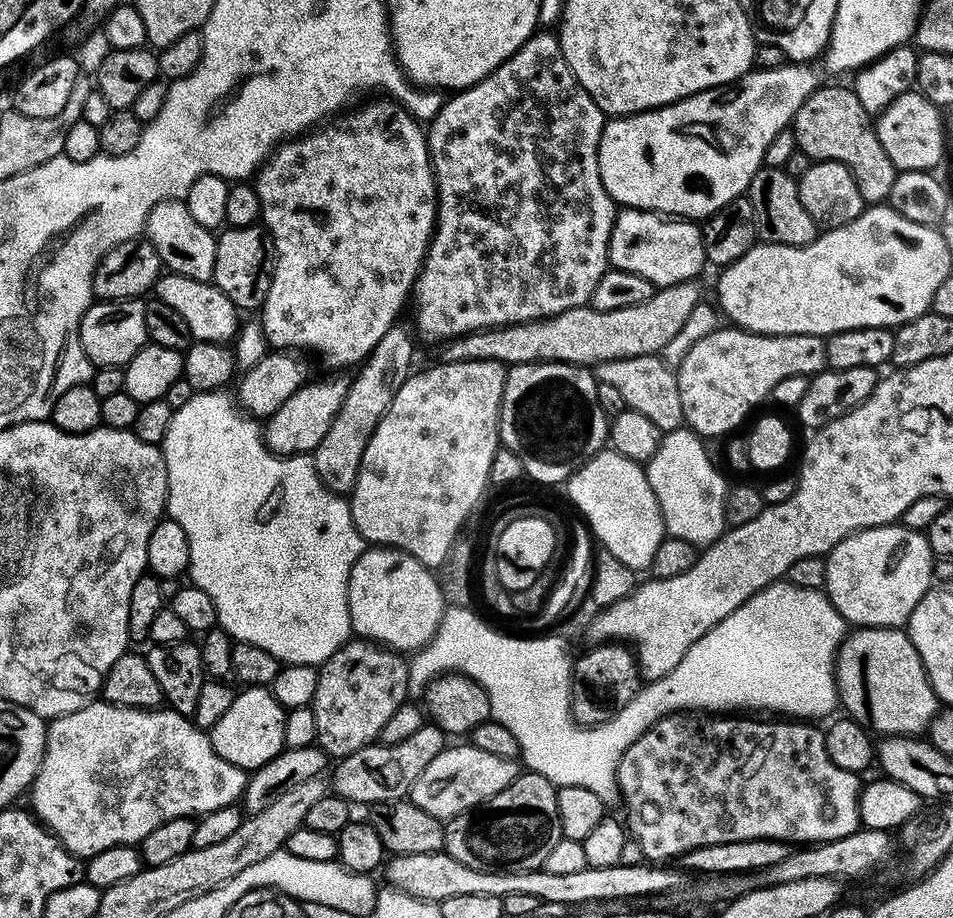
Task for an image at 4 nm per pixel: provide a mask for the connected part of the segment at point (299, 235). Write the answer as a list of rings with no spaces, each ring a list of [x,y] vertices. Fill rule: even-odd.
[[[372,98],[364,103],[356,106],[361,108],[353,107],[321,123],[307,134],[289,138],[283,144],[276,145],[275,152],[260,165],[254,177],[260,203],[260,219],[272,235],[276,247],[276,269],[270,282],[270,294],[266,294],[263,309],[259,313],[261,316],[258,317],[258,323],[264,329],[264,339],[276,350],[313,348],[320,352],[321,358],[332,370],[348,370],[344,368],[367,360],[374,346],[382,342],[382,334],[386,334],[386,330],[390,330],[401,319],[400,311],[413,295],[420,268],[424,265],[424,256],[432,241],[432,233],[436,230],[436,179],[432,173],[425,125],[391,98]]]

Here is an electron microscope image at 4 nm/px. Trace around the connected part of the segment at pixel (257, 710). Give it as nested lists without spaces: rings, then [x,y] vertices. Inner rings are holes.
[[[268,688],[241,689],[226,715],[209,731],[212,748],[232,765],[253,772],[284,750],[286,710]]]

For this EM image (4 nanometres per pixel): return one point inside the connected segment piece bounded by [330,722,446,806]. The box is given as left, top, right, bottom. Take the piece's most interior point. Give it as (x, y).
(378, 773)

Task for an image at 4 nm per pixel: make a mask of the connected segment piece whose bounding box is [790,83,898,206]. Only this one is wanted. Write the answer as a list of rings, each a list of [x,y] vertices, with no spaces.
[[[828,84],[818,87],[806,102],[798,110],[798,114],[792,119],[790,133],[796,139],[796,144],[800,147],[800,152],[804,156],[809,156],[809,161],[815,162],[825,160],[826,162],[842,162],[850,174],[854,174],[854,182],[858,182],[858,190],[862,190],[862,198],[865,205],[880,206],[887,201],[890,190],[894,187],[894,178],[898,169],[894,162],[890,162],[890,154],[882,150],[882,142],[878,142],[874,116],[868,113],[862,103],[858,100],[858,94],[852,86],[843,88],[840,84]]]

